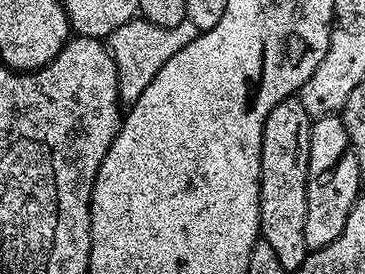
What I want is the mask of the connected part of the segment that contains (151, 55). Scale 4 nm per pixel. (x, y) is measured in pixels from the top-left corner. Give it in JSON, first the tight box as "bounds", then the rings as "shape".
{"bounds":[109,17,199,105],"shape":[[[136,17],[130,19],[121,29],[117,29],[109,36],[109,50],[115,58],[117,77],[119,78],[119,102],[123,105],[136,103],[145,93],[145,88],[157,73],[161,73],[161,65],[173,57],[173,53],[181,53],[189,41],[193,41],[199,32],[192,23],[183,22],[176,27],[162,27],[153,25],[147,19]]]}

